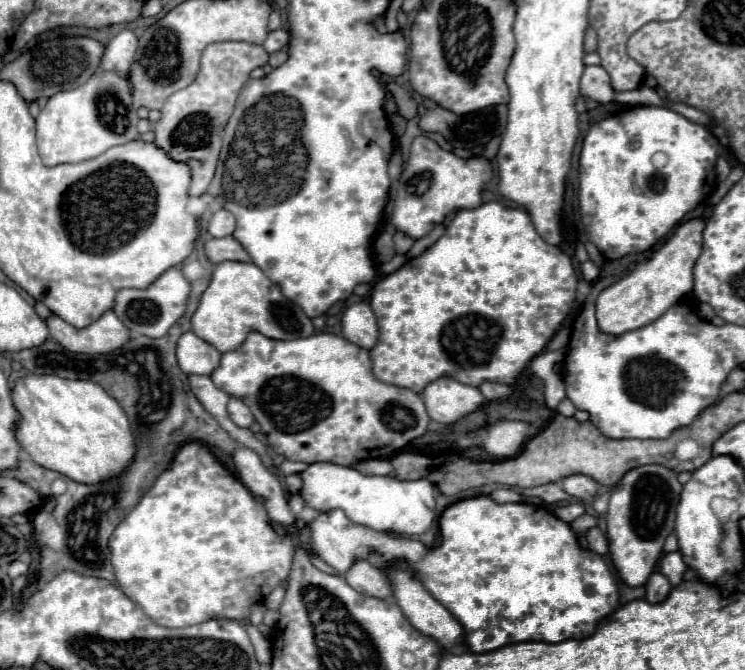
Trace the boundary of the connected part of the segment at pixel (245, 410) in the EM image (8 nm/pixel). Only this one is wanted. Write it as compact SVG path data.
M231 397L231 399L229 399L227 411L229 411L229 417L231 417L239 427L251 427L251 423L255 421L251 409L249 409L241 399L237 399L237 397Z

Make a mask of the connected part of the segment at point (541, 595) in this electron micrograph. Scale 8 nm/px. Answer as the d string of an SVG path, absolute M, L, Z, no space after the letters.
M489 497L457 501L441 513L441 543L431 549L419 541L395 539L387 533L375 533L373 529L355 525L339 509L321 511L311 523L307 523L307 527L311 531L315 553L339 573L345 573L355 557L371 561L367 549L383 549L387 557L407 557L407 561L415 565L415 573L419 573L425 589L459 621L465 633L463 645L473 653L487 653L519 641L561 643L567 639L587 639L595 631L595 625L619 605L617 583L601 555L581 549L573 529L565 521L553 517L545 507L529 503L499 505Z

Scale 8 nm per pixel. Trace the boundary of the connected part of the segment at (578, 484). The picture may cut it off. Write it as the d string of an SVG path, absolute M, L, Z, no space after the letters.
M569 475L561 479L563 491L567 491L571 497L577 497L581 501L593 501L597 495L597 483L587 475Z

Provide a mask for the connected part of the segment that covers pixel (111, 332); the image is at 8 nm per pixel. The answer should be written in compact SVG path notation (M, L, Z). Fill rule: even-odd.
M105 311L97 321L83 329L69 325L57 315L49 315L45 323L49 327L51 339L55 339L71 353L111 353L119 349L123 341L129 341L129 329L111 311Z

